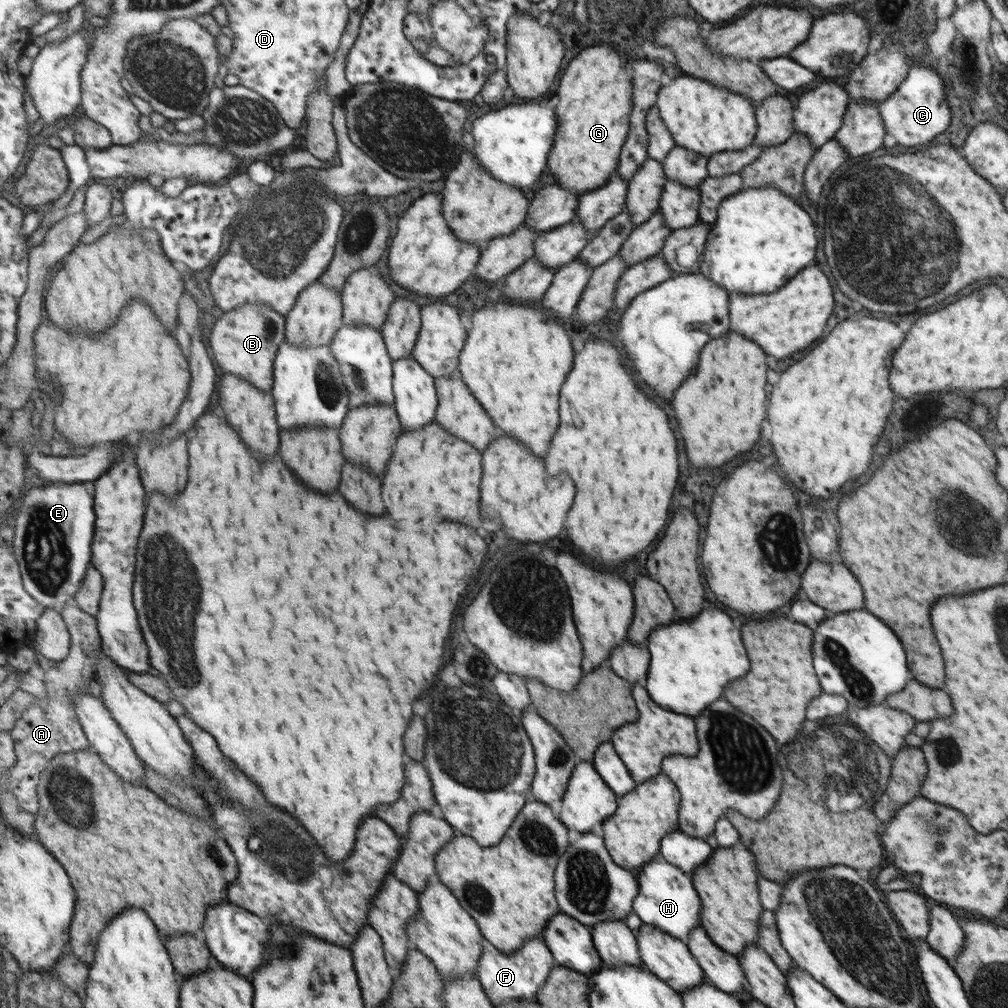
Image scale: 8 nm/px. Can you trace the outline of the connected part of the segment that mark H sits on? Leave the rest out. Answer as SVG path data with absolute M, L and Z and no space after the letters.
M659 855L638 869L639 894L634 900L634 911L643 923L654 925L657 929L671 934L674 938L687 943L692 930L702 926L702 899L695 889L691 873L669 863Z

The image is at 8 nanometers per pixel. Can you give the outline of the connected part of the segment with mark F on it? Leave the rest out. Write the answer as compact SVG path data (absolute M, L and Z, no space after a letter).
M532 937L522 948L510 954L504 954L490 941L485 941L484 953L480 956L479 964L476 966L479 968L476 978L482 984L486 994L490 996L494 1006L510 1005L511 1002L518 1001L532 1002L547 984L554 966L556 966L555 957L542 938Z

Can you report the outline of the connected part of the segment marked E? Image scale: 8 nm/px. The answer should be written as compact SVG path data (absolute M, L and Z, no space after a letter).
M38 483L28 493L17 518L17 531L14 536L14 547L23 579L27 589L31 591L48 609L56 609L61 613L67 604L78 597L79 590L87 578L95 560L95 536L99 516L95 506L95 496L90 494L84 483Z

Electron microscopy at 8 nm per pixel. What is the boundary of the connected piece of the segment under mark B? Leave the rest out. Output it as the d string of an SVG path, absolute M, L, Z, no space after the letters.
M264 303L239 306L215 323L210 340L215 359L225 374L244 377L266 391L274 390L276 357L287 341L287 318L281 312Z

